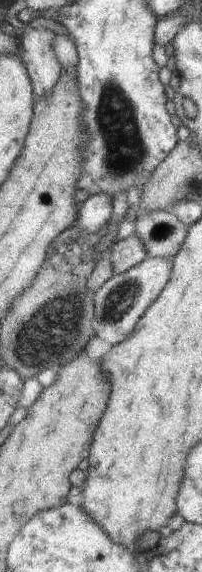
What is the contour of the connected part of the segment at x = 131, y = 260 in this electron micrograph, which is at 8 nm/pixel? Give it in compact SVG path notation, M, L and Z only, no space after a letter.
M133 233L122 241L116 241L112 248L112 265L116 275L130 271L148 258L144 241Z

